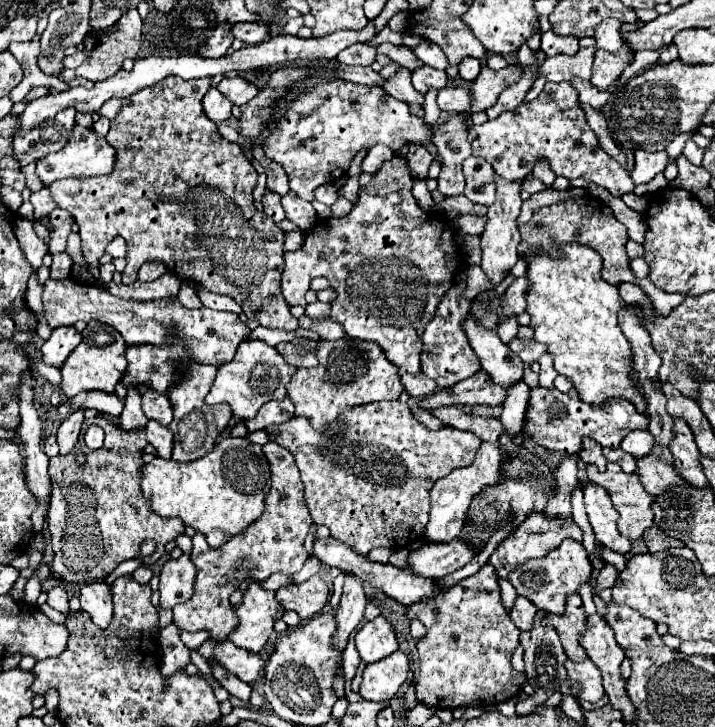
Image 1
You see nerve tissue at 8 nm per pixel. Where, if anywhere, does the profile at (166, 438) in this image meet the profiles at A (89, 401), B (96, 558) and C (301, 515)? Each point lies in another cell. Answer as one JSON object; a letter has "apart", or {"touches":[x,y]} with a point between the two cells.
{"A":"apart","B":{"touches":[145,437]},"C":"apart"}

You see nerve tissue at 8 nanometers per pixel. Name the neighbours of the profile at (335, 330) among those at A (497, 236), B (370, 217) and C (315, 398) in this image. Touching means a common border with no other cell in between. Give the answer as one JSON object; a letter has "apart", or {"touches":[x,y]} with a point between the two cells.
{"A":"apart","B":{"touches":[340,324]},"C":{"touches":[332,340]}}

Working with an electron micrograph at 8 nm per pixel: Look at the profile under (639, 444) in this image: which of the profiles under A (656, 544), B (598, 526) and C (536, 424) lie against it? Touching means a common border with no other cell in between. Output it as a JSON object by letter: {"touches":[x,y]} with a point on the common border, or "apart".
{"A":"apart","B":"apart","C":{"touches":[631,432]}}

